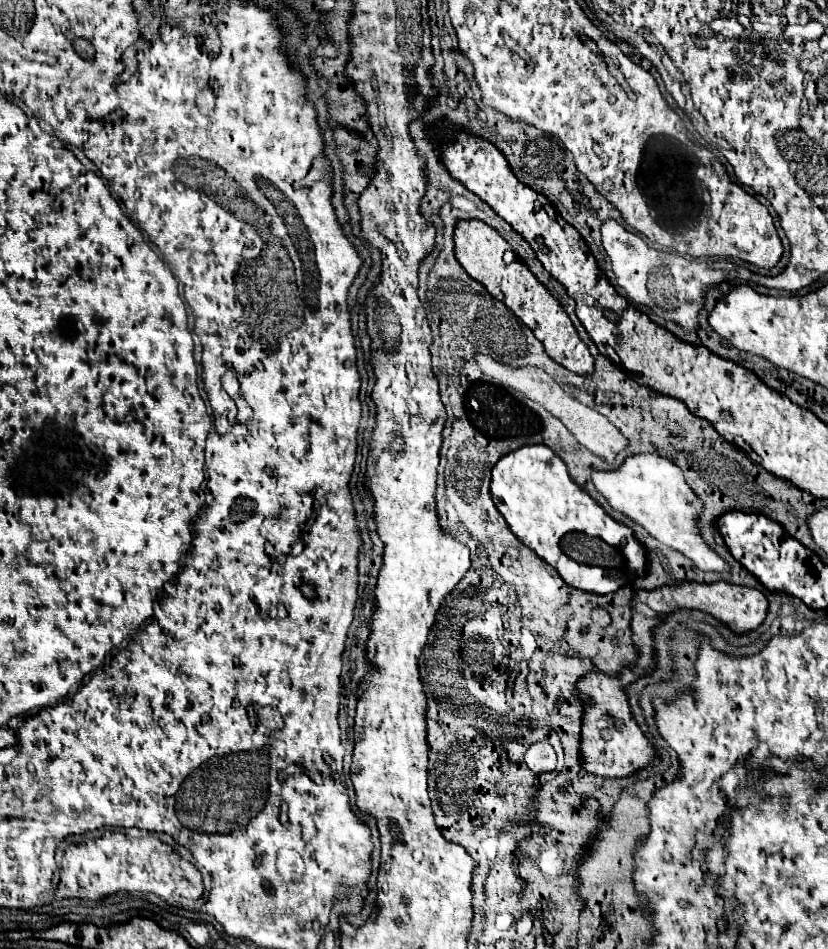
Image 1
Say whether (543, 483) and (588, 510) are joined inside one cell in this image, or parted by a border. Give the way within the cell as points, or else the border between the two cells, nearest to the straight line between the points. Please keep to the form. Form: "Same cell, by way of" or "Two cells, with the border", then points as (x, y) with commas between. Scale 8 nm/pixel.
Same cell, by way of (558, 523), (583, 521)

